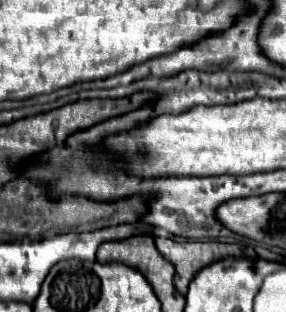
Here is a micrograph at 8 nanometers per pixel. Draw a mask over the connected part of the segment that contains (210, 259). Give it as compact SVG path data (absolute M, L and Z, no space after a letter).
M166 237L156 239L156 247L162 253L166 261L170 261L176 269L176 287L182 295L186 295L190 281L196 277L200 269L206 265L220 261L224 257L240 257L242 247L234 243L218 243L218 241L208 241L208 243L194 243L194 241L172 241Z

